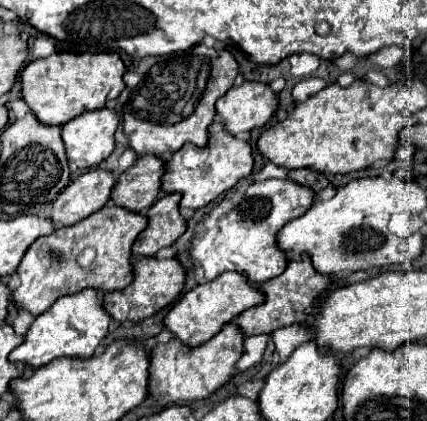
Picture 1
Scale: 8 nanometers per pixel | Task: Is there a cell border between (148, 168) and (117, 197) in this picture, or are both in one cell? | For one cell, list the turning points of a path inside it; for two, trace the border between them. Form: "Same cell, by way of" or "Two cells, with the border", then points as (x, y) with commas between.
Same cell, by way of (140, 170), (131, 175)

